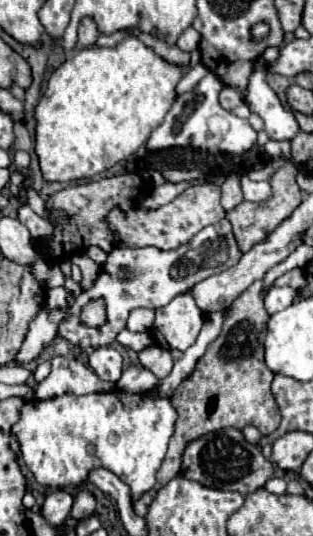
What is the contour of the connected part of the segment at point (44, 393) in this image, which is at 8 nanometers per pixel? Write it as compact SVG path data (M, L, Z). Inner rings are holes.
M54 356L52 370L46 380L38 384L34 390L36 400L48 400L62 394L94 394L94 392L110 392L116 384L100 380L92 370L80 364L76 358Z

